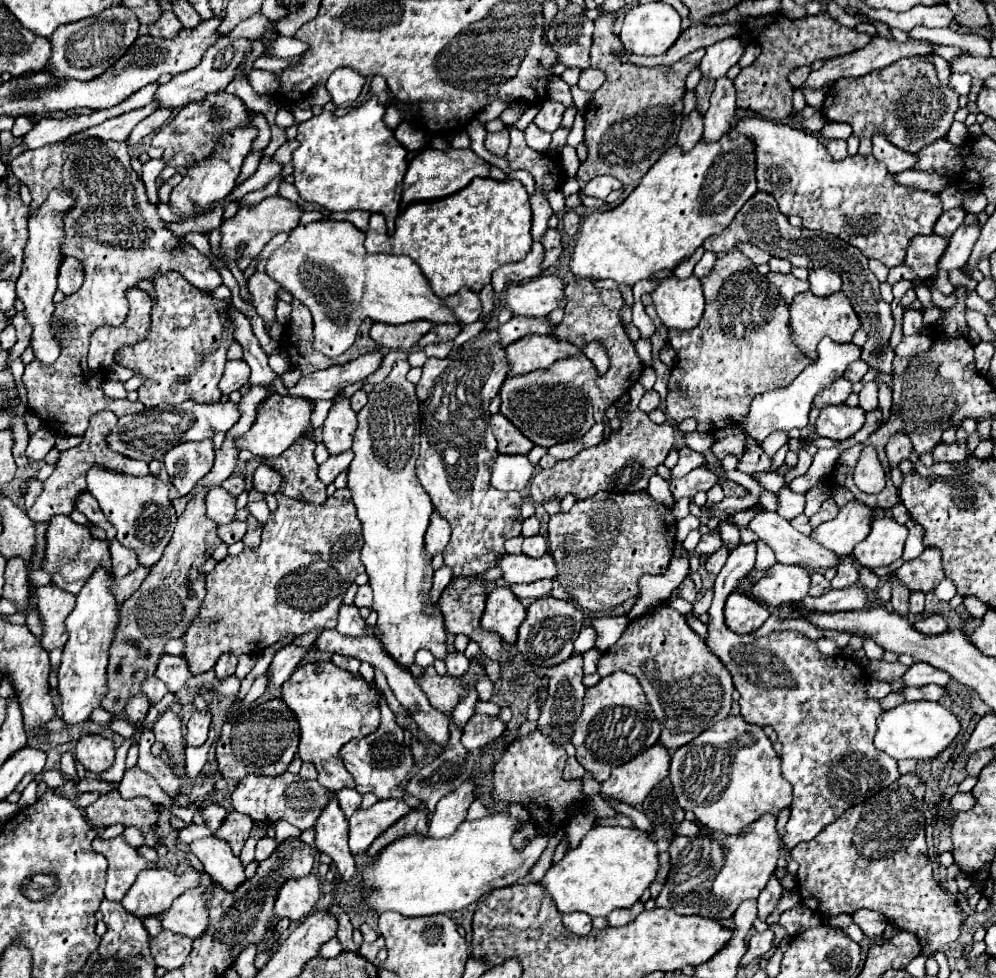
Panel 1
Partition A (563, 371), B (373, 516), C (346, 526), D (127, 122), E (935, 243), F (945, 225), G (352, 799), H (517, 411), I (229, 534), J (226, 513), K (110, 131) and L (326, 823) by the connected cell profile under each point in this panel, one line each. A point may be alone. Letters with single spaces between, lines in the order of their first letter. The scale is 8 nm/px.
A H
B
C
D K
E
F
G
I
J
L

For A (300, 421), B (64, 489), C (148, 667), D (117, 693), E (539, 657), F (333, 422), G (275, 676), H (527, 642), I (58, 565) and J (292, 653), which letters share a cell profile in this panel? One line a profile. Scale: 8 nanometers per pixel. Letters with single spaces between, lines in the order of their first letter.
A
B
C D
E H
F
G J
I

